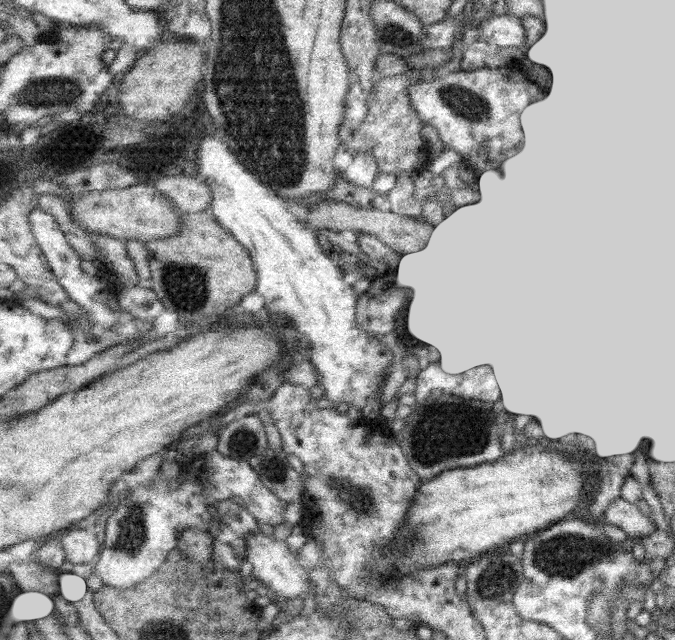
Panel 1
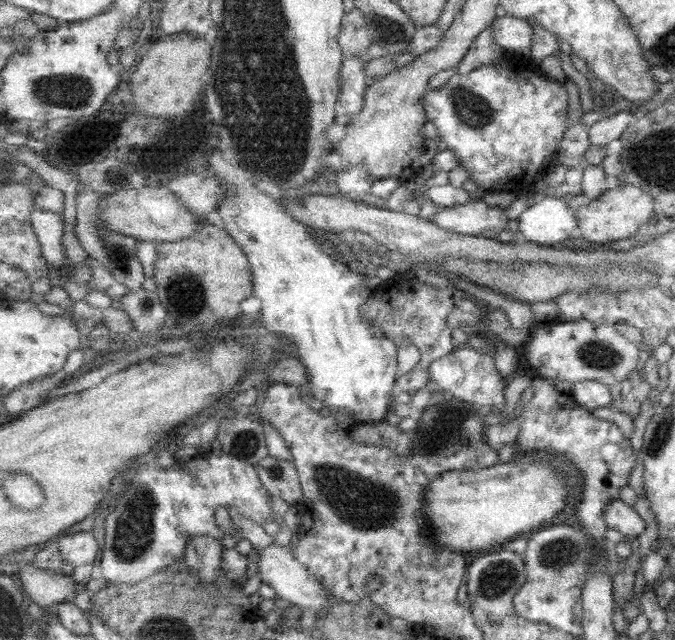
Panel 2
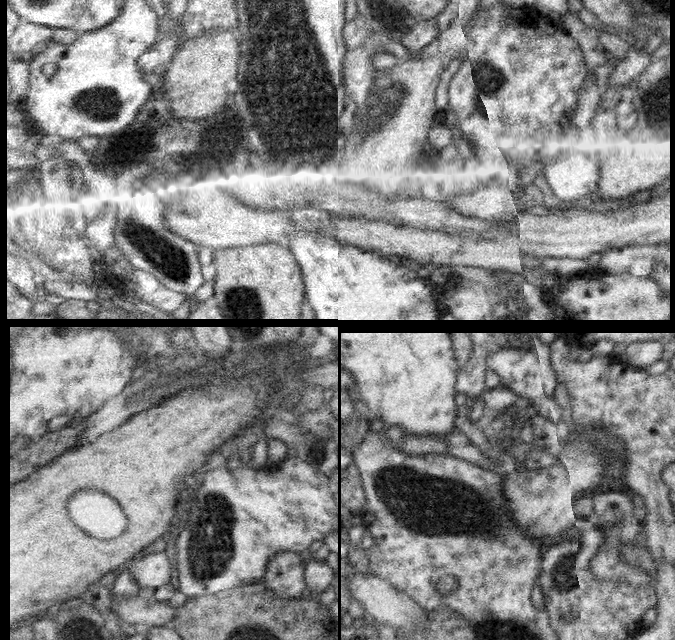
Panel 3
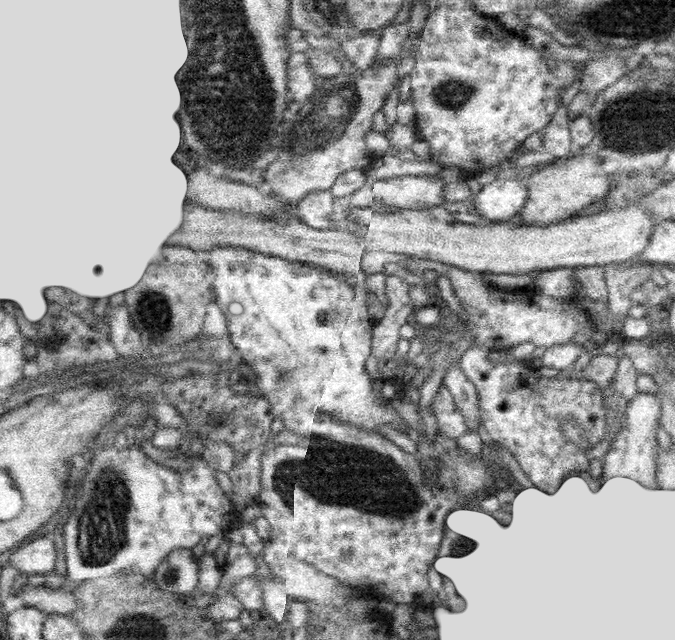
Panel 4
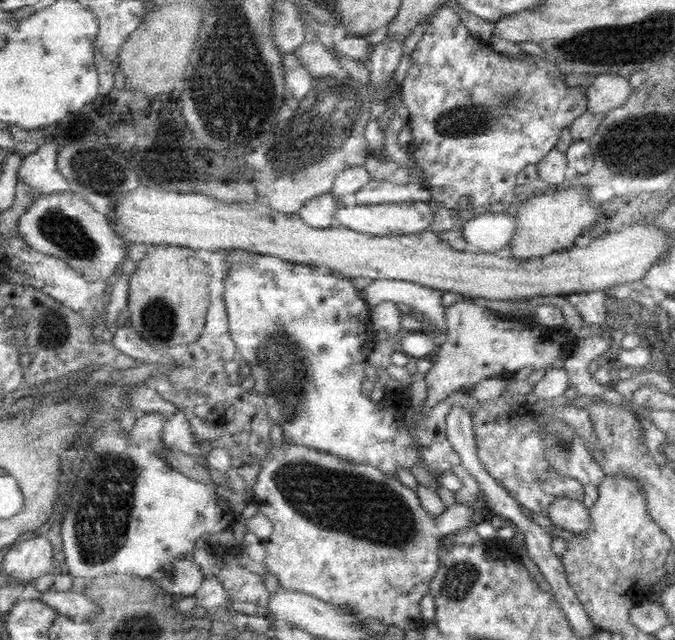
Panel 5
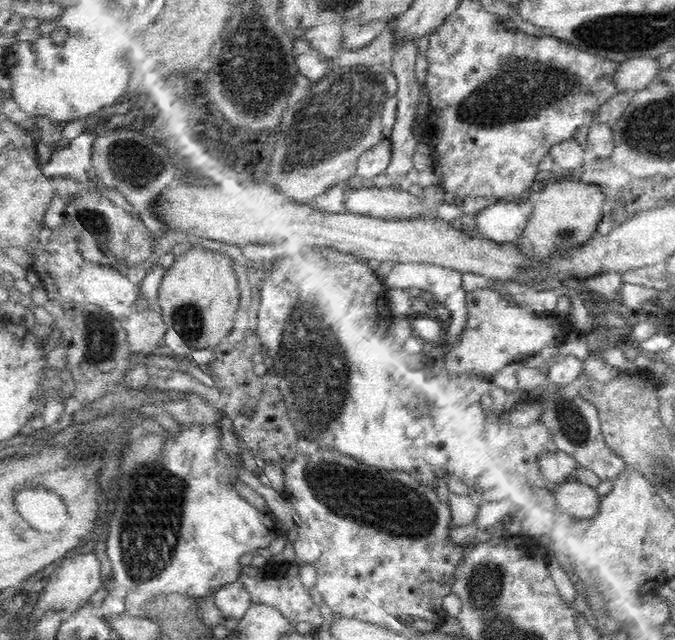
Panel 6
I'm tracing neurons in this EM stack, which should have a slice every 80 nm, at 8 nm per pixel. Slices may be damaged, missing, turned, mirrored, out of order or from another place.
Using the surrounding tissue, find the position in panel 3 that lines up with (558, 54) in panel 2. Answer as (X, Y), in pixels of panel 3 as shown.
(562, 7)

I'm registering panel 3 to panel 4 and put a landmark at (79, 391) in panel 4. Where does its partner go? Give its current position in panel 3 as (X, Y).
(179, 406)

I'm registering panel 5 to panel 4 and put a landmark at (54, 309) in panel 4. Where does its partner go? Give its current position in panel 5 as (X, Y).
(56, 307)

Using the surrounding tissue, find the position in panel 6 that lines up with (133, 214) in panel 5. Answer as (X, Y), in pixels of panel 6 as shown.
(163, 210)

